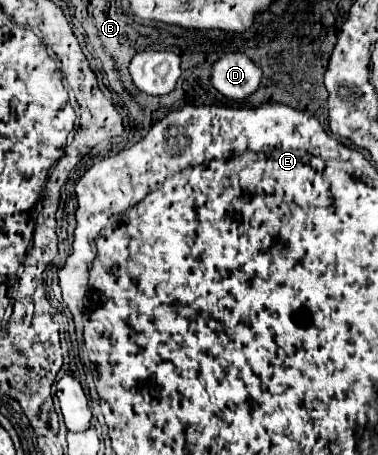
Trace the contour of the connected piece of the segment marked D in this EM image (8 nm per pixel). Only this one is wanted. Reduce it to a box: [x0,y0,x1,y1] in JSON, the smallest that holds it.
[210,52,260,100]

